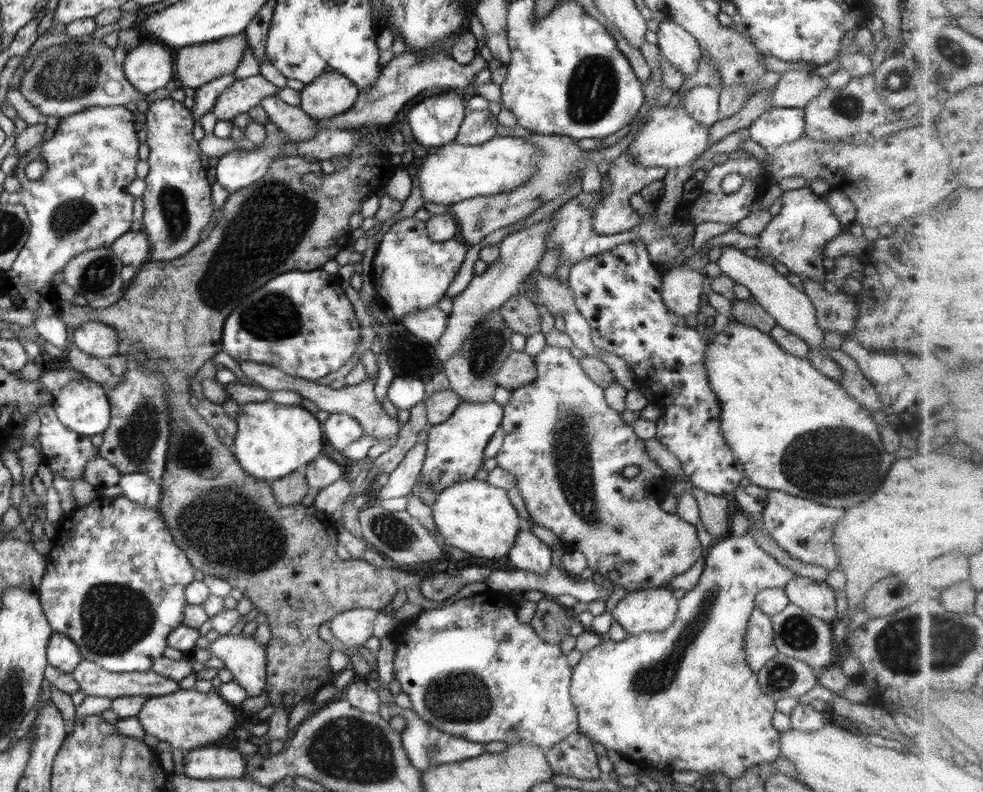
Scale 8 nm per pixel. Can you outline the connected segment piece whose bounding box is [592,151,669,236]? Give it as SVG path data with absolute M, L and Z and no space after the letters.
M623 151L622 154L610 164L608 177L610 181L612 181L612 185L610 185L608 189L601 191L603 195L601 196L599 204L596 205L593 214L592 228L594 228L594 232L598 232L600 236L622 234L622 232L632 230L636 224L640 224L640 214L630 205L630 197L632 194L640 192L651 182L663 180L668 171L666 168L644 168L644 166L640 166L640 164L636 164L636 162L632 160L630 152Z

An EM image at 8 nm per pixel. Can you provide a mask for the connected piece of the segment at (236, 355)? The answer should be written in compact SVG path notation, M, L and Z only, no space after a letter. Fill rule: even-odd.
M322 268L311 271L292 270L280 274L244 297L224 321L221 337L223 348L237 362L266 363L277 366L284 374L317 382L348 362L357 350L359 330L352 303L342 289L340 275L328 274Z

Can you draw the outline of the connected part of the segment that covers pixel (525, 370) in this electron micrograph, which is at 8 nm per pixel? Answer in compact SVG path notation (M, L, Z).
M513 350L502 362L501 369L494 375L494 380L498 386L512 391L521 386L530 385L536 379L536 369L534 357L524 350Z

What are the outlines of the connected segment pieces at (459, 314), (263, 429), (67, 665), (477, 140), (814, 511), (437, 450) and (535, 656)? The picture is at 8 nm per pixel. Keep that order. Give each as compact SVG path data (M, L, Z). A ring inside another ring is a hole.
M544 216L541 221L534 222L526 230L507 235L498 245L499 257L489 265L484 273L474 274L466 289L453 297L446 330L437 340L437 346L433 348L440 362L446 362L452 358L453 354L459 352L473 328L476 328L477 323L481 322L487 314L494 309L499 309L511 296L521 292L525 279L534 269L538 268L538 263L545 253L550 223L551 216Z
M250 402L237 411L237 431L231 448L246 474L262 481L282 478L301 470L322 454L322 427L316 415L301 405L280 405L268 402Z
M54 632L49 641L48 662L50 666L70 674L83 661L80 651L80 648L72 639L64 634Z
M467 110L455 143L480 145L497 136L498 122L489 110Z
M769 490L762 509L762 522L767 533L790 556L806 564L824 567L830 572L839 568L839 554L835 549L833 530L842 514L844 510L838 510L838 507L818 504L779 490Z
M464 402L443 423L431 425L427 434L427 451L419 480L434 492L442 492L455 482L470 480L483 466L484 449L501 427L503 406L497 402Z
M486 591L470 598L456 600L450 606L444 606L435 610L425 610L409 623L404 624L404 634L396 640L396 650L393 660L393 673L396 680L400 682L402 690L408 694L412 703L412 711L416 712L422 720L431 726L442 730L442 732L465 738L470 742L488 743L494 740L504 741L507 744L516 744L522 740L528 740L537 744L539 748L546 749L558 744L561 740L568 738L579 729L576 716L576 708L570 694L571 674L567 657L562 654L560 646L544 642L535 634L530 624L520 623L516 617L517 603L509 595L498 592Z

